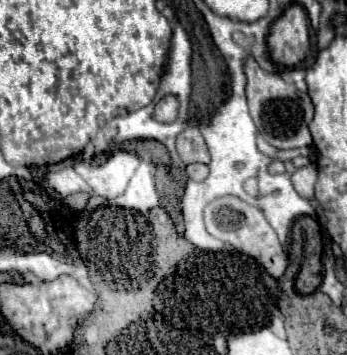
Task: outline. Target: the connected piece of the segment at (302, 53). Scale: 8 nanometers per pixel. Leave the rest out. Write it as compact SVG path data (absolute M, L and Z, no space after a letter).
M291 3L269 27L267 35L269 57L273 63L291 69L307 57L309 47L311 39L309 39L307 15L303 13L301 5Z

